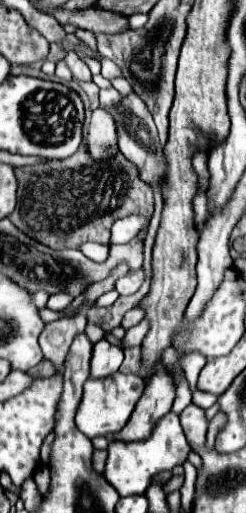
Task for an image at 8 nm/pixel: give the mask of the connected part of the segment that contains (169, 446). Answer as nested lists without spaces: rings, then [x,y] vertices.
[[[169,412],[161,418],[155,426],[155,434],[145,442],[109,442],[109,458],[105,464],[105,480],[119,492],[119,496],[135,496],[145,494],[149,488],[149,480],[163,470],[173,470],[177,464],[183,464],[187,460],[187,454],[191,452],[191,446],[183,434],[183,428],[179,424],[179,416]]]

